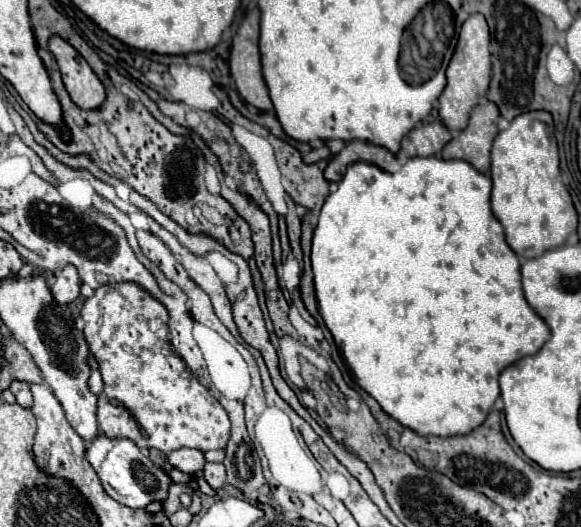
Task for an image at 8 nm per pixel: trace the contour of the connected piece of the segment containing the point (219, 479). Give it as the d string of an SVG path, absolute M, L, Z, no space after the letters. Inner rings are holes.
M207 462L203 472L205 472L205 480L207 480L215 490L219 490L219 488L225 484L225 466L223 466L223 464Z

